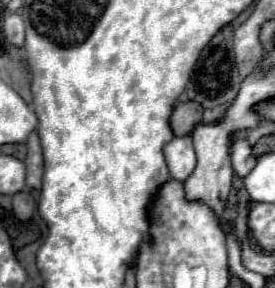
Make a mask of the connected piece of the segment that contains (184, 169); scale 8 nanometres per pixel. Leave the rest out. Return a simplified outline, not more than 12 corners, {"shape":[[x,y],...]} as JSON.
{"shape":[[192,135],[174,137],[164,145],[168,171],[186,181],[194,171]]}

